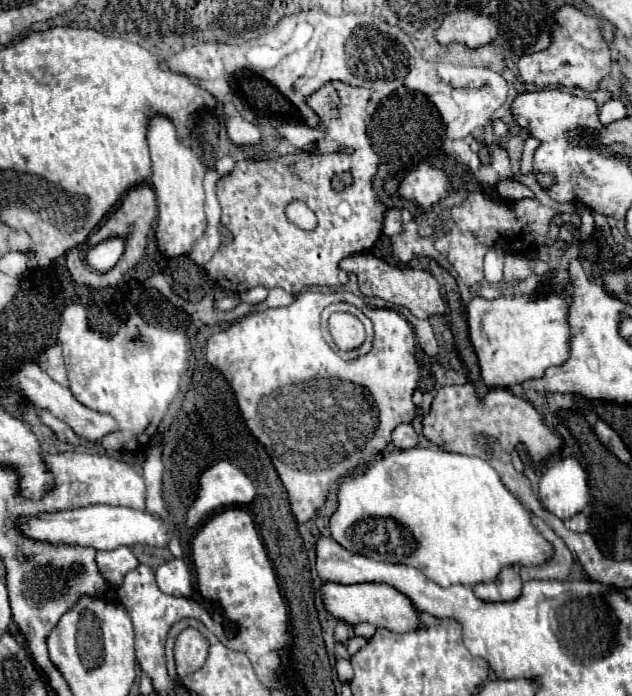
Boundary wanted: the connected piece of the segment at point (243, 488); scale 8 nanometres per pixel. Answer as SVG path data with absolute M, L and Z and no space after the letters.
M217 462L199 478L199 494L189 508L187 526L199 524L205 516L219 508L249 504L255 498L255 488L243 470L231 462Z

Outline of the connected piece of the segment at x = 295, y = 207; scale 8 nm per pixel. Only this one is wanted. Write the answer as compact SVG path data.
M293 200L287 204L285 214L289 218L289 222L293 222L295 226L303 228L303 230L315 230L317 228L317 216L313 214L313 210L301 202L301 200Z

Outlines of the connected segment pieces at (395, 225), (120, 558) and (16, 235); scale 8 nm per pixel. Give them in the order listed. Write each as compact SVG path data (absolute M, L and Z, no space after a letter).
M391 208L391 210L385 214L383 232L385 232L387 236L393 236L393 234L401 232L401 210L399 210L399 208Z
M119 546L119 548L107 550L107 552L97 552L95 560L97 560L97 568L99 568L101 576L107 580L109 588L113 588L113 590L117 590L123 584L123 578L129 570L139 566L137 558L133 556L131 548L127 548L127 546Z
M13 230L7 240L9 240L11 250L19 250L19 252L29 252L31 250L31 238L23 230Z

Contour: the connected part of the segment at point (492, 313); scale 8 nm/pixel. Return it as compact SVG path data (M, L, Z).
M475 296L467 304L469 340L479 360L481 378L491 388L511 388L531 378L541 378L549 366L561 366L569 358L569 324L567 324L567 302L559 296L529 298L479 298Z

